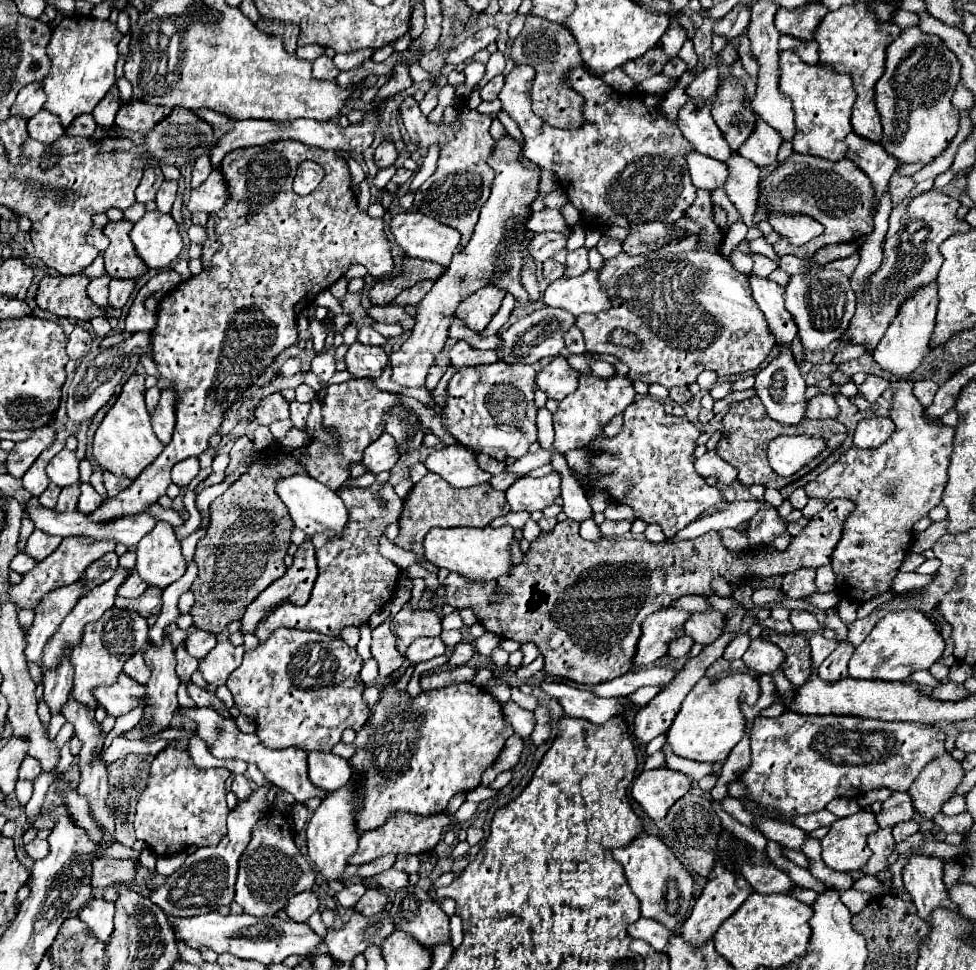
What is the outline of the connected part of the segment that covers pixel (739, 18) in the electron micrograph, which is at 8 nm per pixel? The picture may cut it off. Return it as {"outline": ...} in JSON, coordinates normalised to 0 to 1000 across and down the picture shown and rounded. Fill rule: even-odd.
{"outline":[[[755,5],[755,7],[751,7],[751,11],[745,18],[741,18],[739,22],[733,24],[731,32],[735,36],[751,40],[753,36],[757,36],[767,26],[767,15],[769,15],[769,7]]]}

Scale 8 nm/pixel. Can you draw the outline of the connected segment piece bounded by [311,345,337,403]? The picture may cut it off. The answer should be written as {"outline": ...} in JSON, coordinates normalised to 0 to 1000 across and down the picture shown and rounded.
{"outline":[[[339,356],[337,360],[325,364],[325,368],[321,368],[319,372],[319,382],[329,393],[329,401],[325,403],[325,411],[331,415],[333,407],[335,407],[335,393],[343,387],[343,356]]]}

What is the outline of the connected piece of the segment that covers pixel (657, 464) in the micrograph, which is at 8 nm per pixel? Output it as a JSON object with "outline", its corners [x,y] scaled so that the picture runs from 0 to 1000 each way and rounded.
{"outline":[[[659,409],[655,413],[649,413],[640,426],[638,426],[638,444],[626,453],[618,453],[614,448],[608,457],[601,459],[601,463],[608,469],[608,484],[597,494],[597,504],[620,504],[626,508],[628,514],[634,514],[634,519],[640,519],[651,525],[651,531],[663,539],[675,539],[679,543],[681,554],[692,552],[696,545],[704,543],[708,537],[712,537],[718,529],[733,525],[735,519],[739,519],[741,508],[735,502],[728,502],[722,498],[720,492],[716,492],[710,484],[710,463],[712,455],[718,448],[718,444],[706,436],[702,430],[683,428],[679,424],[679,418],[675,413],[669,413],[667,409]]]}

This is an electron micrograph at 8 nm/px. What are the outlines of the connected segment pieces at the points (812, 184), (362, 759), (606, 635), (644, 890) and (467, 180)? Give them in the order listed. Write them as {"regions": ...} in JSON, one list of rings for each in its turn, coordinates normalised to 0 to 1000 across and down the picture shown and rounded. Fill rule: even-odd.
{"regions":[[[[810,158],[808,164],[796,168],[796,174],[792,174],[780,189],[778,189],[778,205],[776,205],[776,218],[782,218],[784,222],[827,222],[835,228],[839,228],[845,238],[841,244],[835,244],[823,255],[810,253],[806,246],[798,244],[794,251],[794,261],[798,265],[802,263],[815,263],[819,267],[833,265],[841,255],[849,251],[870,251],[872,246],[878,248],[882,242],[892,240],[894,224],[892,224],[892,201],[894,193],[892,187],[876,168],[870,164],[860,166],[847,166],[833,160],[823,158]]],[[[407,702],[394,706],[390,721],[364,760],[364,778],[358,782],[360,791],[364,791],[370,797],[370,803],[374,803],[366,811],[370,828],[370,832],[364,834],[366,859],[372,861],[374,857],[392,853],[401,840],[413,836],[423,840],[454,838],[466,818],[483,815],[493,807],[493,797],[505,789],[524,758],[526,754],[519,749],[519,743],[511,733],[511,723],[485,704],[466,704],[454,710],[431,712],[427,719],[409,712]]],[[[853,514],[849,521],[837,529],[829,541],[813,556],[813,560],[804,566],[804,570],[792,568],[790,564],[767,566],[761,574],[745,568],[737,552],[726,547],[718,554],[694,558],[694,560],[665,560],[665,558],[640,558],[640,556],[616,556],[612,560],[599,558],[593,552],[591,537],[575,537],[569,541],[565,549],[554,547],[552,554],[544,560],[542,568],[536,570],[536,578],[526,582],[519,591],[505,599],[483,599],[470,591],[460,591],[456,597],[458,618],[466,628],[483,626],[491,638],[491,642],[515,659],[526,659],[532,663],[546,661],[552,671],[558,675],[558,692],[569,698],[581,698],[591,704],[612,706],[618,702],[626,702],[638,694],[642,694],[647,686],[647,675],[651,673],[657,642],[663,634],[681,628],[690,618],[700,613],[728,613],[728,599],[733,593],[741,593],[745,599],[755,595],[763,599],[765,595],[786,595],[794,591],[808,591],[819,585],[841,585],[849,580],[856,562],[864,552],[864,543],[868,533],[876,527],[876,519],[872,514]]],[[[655,861],[640,875],[630,875],[628,884],[638,892],[647,919],[657,929],[657,943],[675,949],[683,958],[692,958],[706,939],[710,925],[710,904],[704,900],[700,890],[683,875],[683,871],[671,861]]],[[[415,100],[411,108],[411,123],[415,127],[421,145],[425,145],[429,156],[435,158],[442,149],[448,149],[452,156],[448,166],[448,176],[429,193],[423,211],[427,213],[429,220],[444,224],[454,232],[466,234],[472,240],[470,257],[476,257],[485,242],[485,234],[491,226],[491,218],[503,199],[503,185],[507,185],[507,176],[503,176],[499,168],[503,156],[507,156],[507,145],[501,139],[505,121],[495,119],[489,112],[481,112],[478,108],[472,108],[462,129],[456,129],[454,125],[448,129],[442,127],[440,121],[431,116],[429,106],[423,100]]]]}

